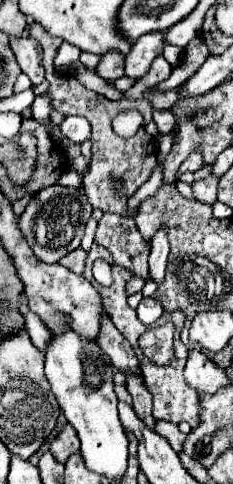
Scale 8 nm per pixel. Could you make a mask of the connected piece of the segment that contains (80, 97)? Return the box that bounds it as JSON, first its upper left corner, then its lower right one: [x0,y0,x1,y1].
[30,23,156,215]

